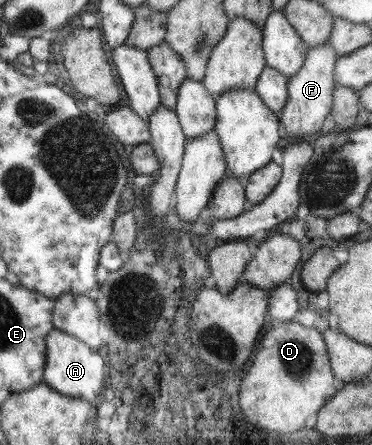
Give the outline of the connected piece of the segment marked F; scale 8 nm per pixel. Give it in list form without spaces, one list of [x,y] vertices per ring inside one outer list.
[[[322,43],[307,49],[302,68],[288,78],[286,103],[282,108],[280,123],[291,141],[311,140],[318,135],[324,117],[331,112],[332,92],[335,91],[335,63],[338,58],[332,45]]]

